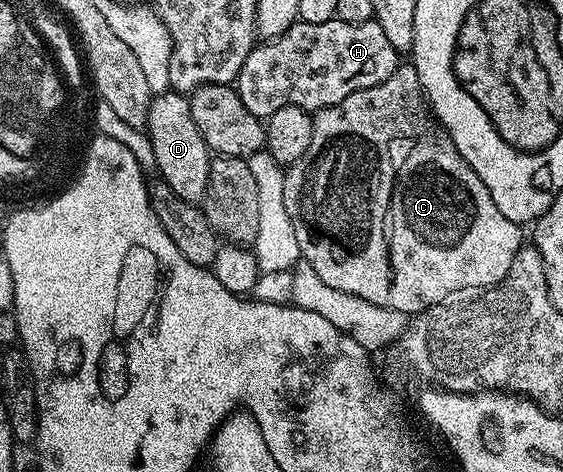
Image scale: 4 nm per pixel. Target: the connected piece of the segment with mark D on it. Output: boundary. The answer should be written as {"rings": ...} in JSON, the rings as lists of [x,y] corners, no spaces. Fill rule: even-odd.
{"rings":[[[169,89],[155,94],[150,100],[144,130],[151,139],[152,150],[156,155],[156,171],[161,182],[170,186],[171,193],[177,199],[197,204],[206,192],[212,152],[200,129],[196,129],[196,121],[192,121],[189,98]]]}

